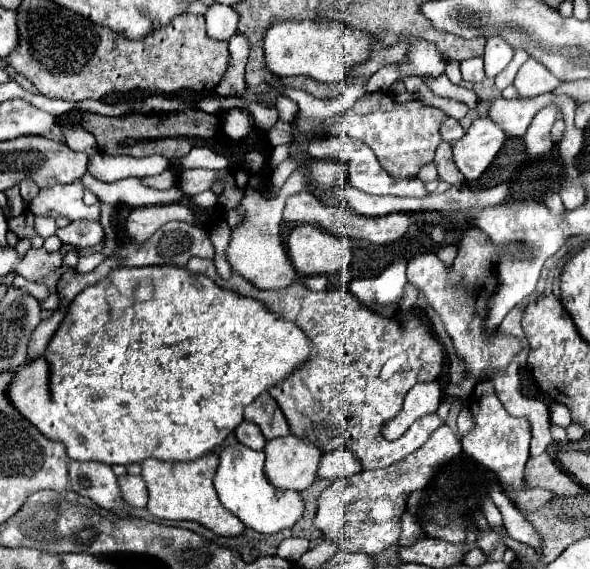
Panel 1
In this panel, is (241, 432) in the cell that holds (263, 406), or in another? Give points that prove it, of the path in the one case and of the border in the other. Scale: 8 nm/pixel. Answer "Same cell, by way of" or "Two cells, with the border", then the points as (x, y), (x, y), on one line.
Two cells, with the border (245, 420), (247, 422), (255, 423), (256, 425), (258, 425), (258, 427), (260, 427), (260, 429), (262, 430), (264, 437), (267, 440)

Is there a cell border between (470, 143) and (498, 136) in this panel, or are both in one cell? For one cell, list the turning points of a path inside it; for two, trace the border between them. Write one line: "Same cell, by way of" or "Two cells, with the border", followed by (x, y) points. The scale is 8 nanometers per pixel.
Same cell, by way of (477, 141)

